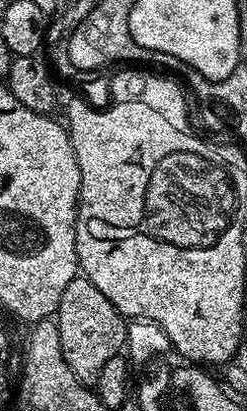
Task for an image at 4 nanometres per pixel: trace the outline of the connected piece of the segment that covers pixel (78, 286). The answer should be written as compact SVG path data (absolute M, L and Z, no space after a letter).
M79 274L72 282L68 282L68 287L60 298L54 321L60 331L61 353L76 378L86 387L97 385L105 363L119 355L125 347L127 319L92 285L90 279Z

